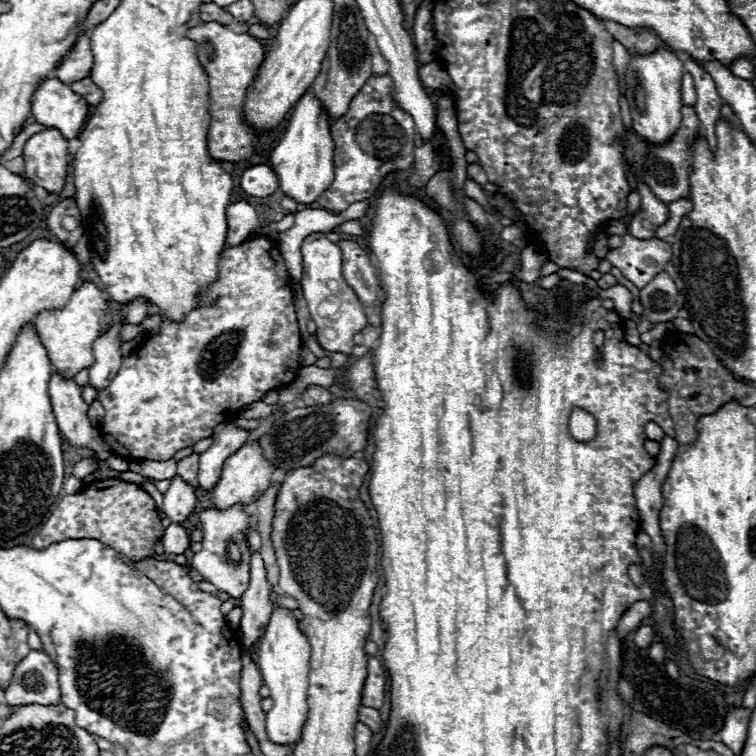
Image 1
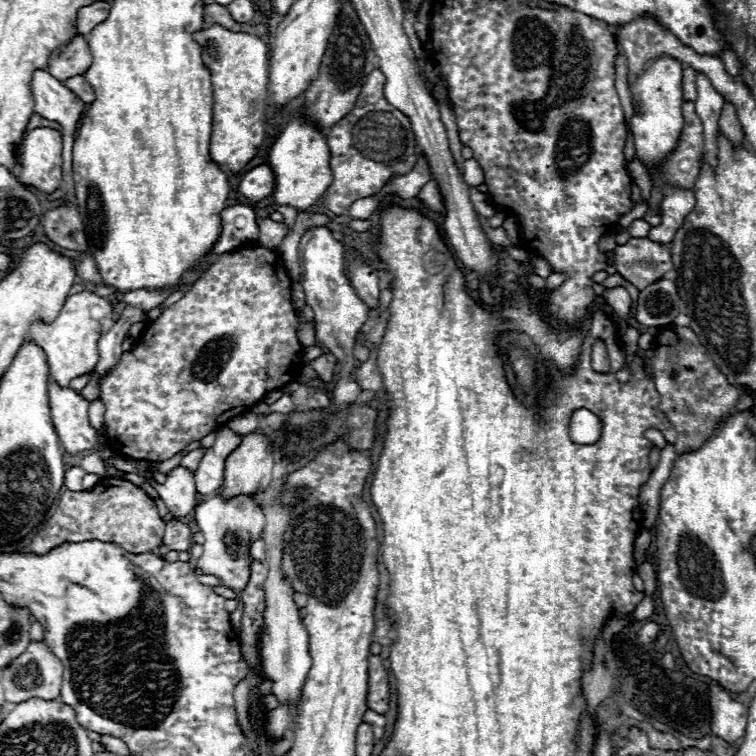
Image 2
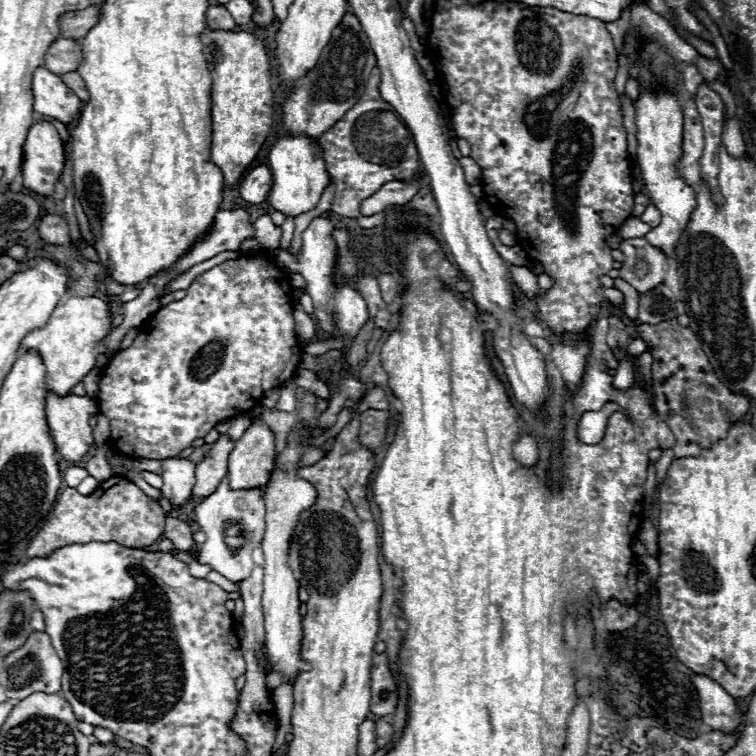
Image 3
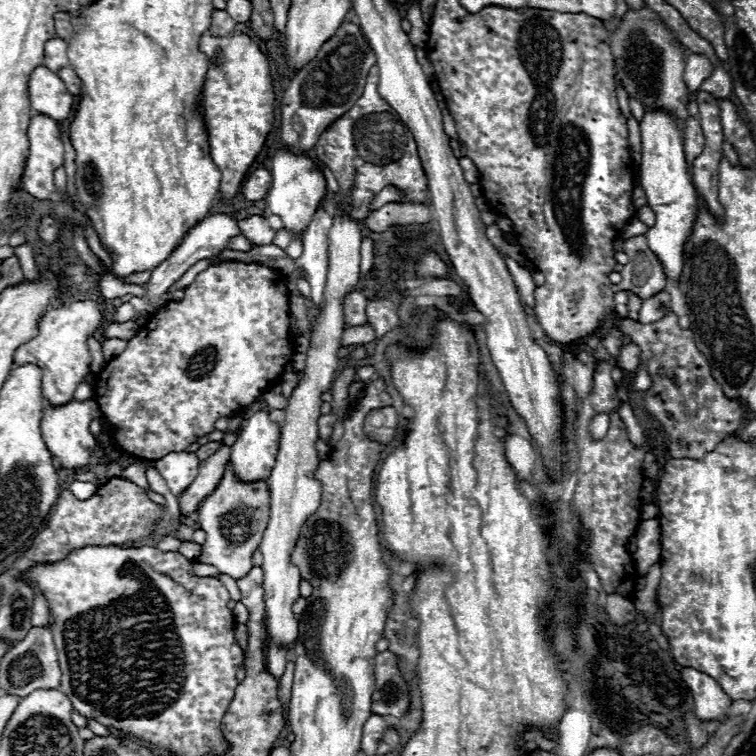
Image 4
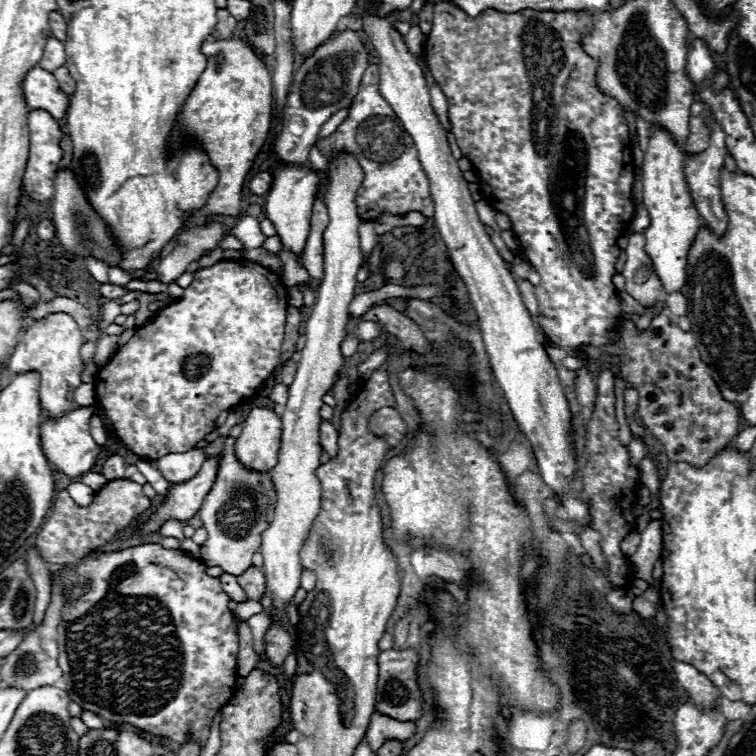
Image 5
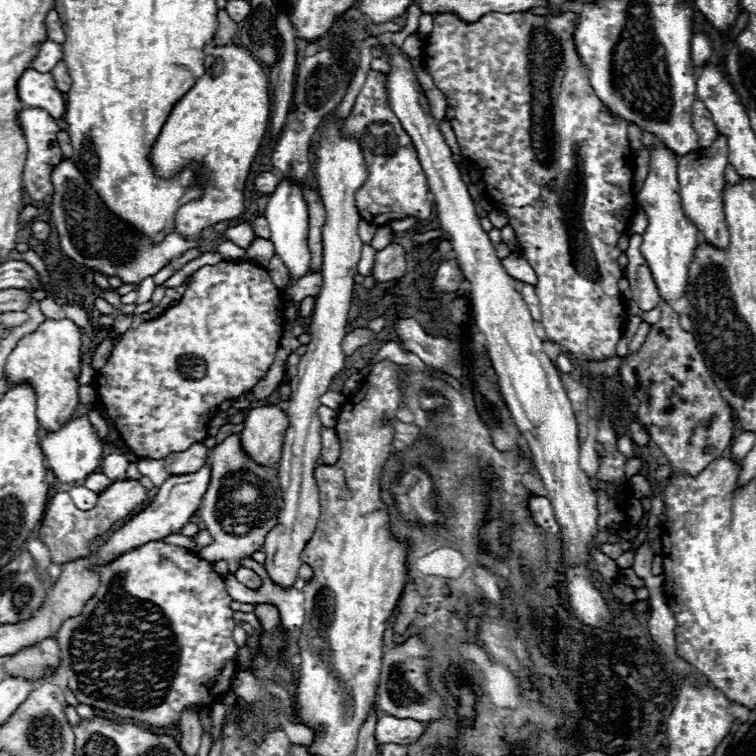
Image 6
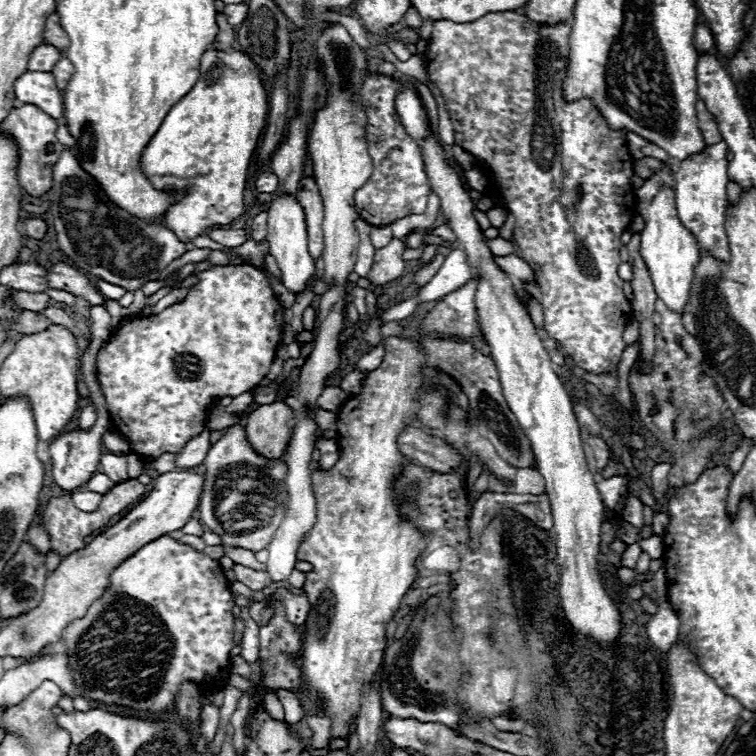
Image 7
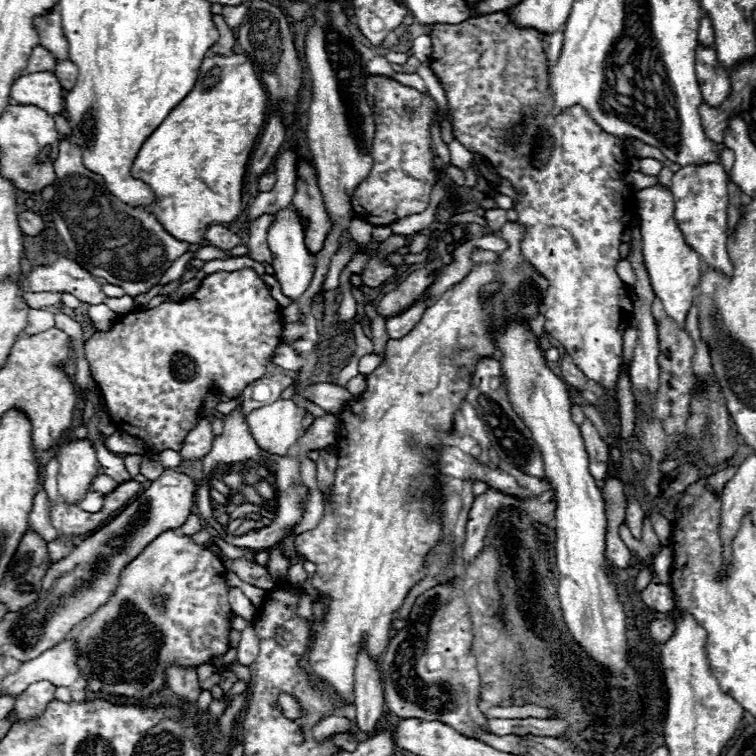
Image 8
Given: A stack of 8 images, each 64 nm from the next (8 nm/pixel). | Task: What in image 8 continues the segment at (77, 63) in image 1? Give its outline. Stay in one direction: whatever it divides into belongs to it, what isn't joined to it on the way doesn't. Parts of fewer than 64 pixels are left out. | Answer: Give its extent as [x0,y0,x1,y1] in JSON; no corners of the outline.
[26,46,56,74]

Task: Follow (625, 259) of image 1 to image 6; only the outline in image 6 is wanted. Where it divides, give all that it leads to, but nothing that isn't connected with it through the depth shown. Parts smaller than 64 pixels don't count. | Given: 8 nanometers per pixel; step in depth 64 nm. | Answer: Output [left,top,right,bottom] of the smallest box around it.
[626,234,660,310]

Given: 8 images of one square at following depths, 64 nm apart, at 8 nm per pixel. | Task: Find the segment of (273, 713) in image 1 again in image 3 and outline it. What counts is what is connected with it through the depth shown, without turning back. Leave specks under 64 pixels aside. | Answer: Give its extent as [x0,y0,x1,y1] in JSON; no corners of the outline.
[262,432,316,684]

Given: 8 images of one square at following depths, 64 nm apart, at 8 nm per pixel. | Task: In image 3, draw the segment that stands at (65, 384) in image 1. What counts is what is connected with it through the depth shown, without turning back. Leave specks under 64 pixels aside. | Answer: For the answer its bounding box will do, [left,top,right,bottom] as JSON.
[46,392,96,462]

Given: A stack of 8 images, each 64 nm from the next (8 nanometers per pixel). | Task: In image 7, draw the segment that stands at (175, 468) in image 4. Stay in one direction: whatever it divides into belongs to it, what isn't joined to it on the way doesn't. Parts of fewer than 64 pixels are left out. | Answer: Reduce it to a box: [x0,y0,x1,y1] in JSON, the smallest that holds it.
[176,428,210,468]

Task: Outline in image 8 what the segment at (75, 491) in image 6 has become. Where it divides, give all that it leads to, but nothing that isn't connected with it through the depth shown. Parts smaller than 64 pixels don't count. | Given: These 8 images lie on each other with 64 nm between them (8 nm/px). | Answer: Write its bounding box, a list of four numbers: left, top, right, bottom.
[78,492,104,512]

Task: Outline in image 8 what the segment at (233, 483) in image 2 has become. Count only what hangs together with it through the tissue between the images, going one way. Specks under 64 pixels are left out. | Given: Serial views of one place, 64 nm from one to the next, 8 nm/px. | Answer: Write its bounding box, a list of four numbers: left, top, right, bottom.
[246,400,304,456]

